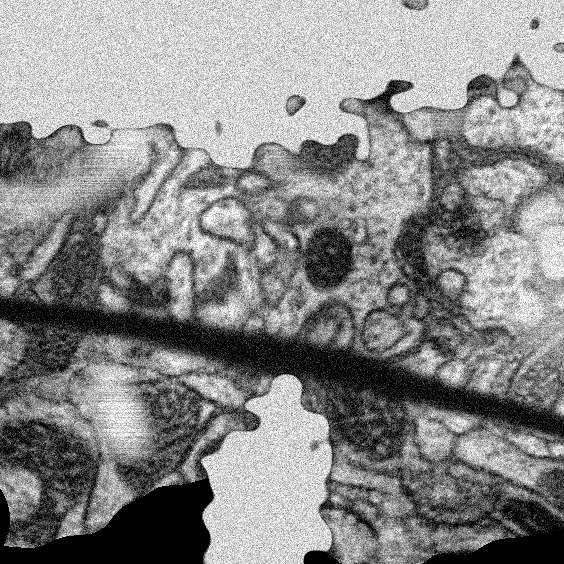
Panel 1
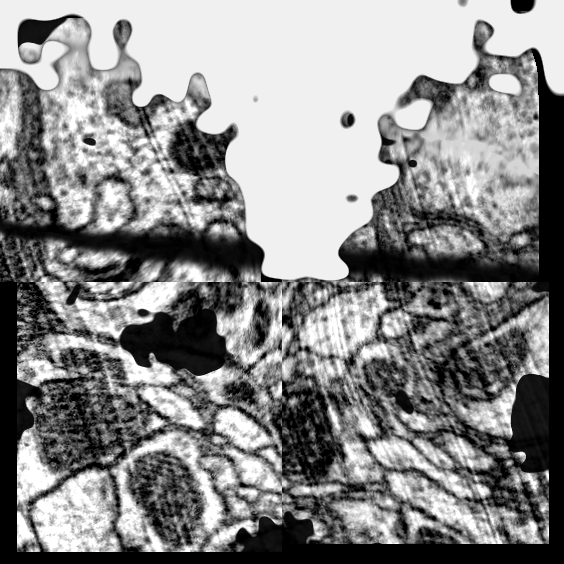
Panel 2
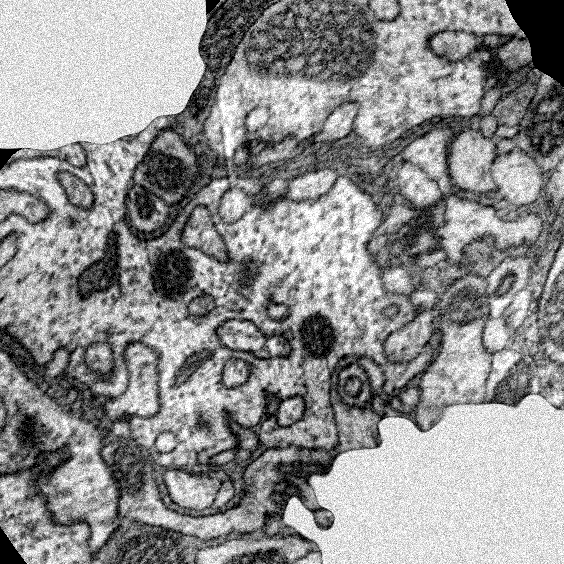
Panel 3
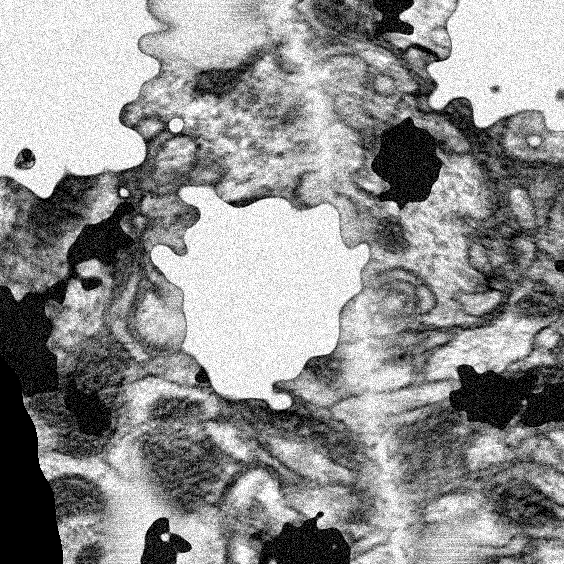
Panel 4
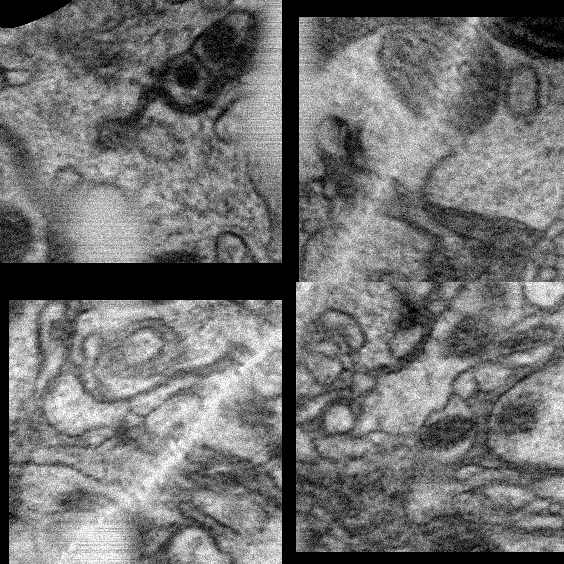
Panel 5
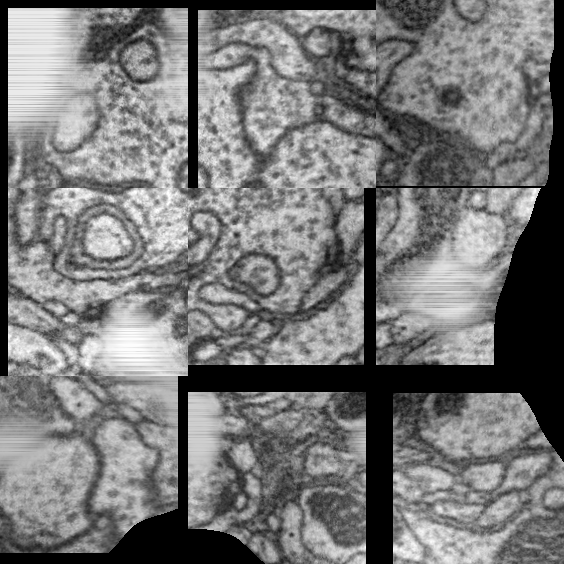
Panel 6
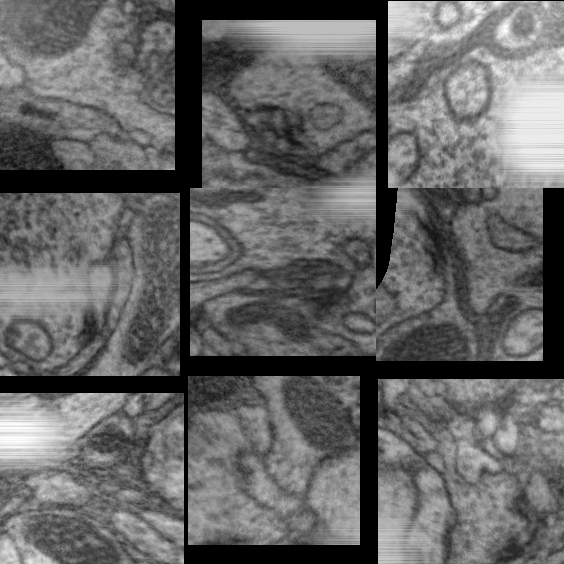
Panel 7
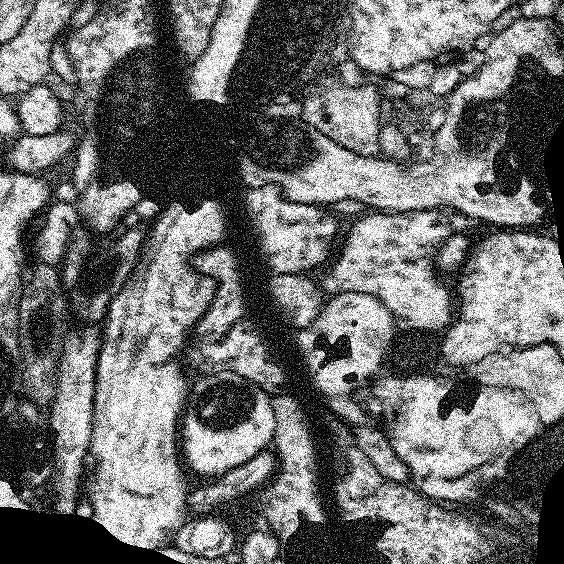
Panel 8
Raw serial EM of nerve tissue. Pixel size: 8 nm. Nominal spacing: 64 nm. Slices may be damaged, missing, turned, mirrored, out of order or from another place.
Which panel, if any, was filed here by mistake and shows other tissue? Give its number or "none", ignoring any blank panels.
8

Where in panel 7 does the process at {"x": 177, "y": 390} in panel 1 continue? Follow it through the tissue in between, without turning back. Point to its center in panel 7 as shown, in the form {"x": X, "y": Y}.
{"x": 311, "y": 422}

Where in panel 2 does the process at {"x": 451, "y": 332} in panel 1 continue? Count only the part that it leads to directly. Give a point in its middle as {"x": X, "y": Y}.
{"x": 345, "y": 322}

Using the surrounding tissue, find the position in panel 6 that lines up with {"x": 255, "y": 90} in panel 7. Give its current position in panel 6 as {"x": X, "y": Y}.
{"x": 311, "y": 14}

